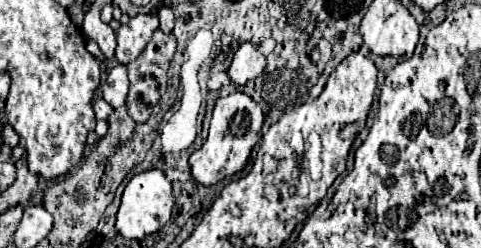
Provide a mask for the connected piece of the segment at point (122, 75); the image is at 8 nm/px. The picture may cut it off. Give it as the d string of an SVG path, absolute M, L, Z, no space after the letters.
M117 64L111 68L111 72L107 74L105 84L101 86L103 90L103 98L113 106L119 108L125 104L127 92L129 92L129 80L127 80L127 66L125 64Z

